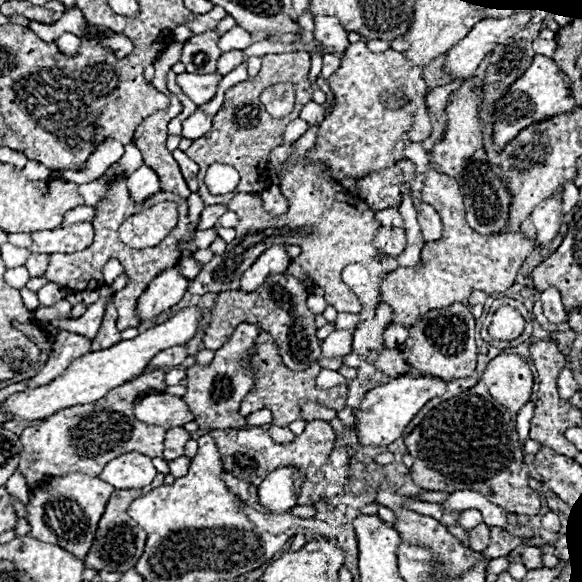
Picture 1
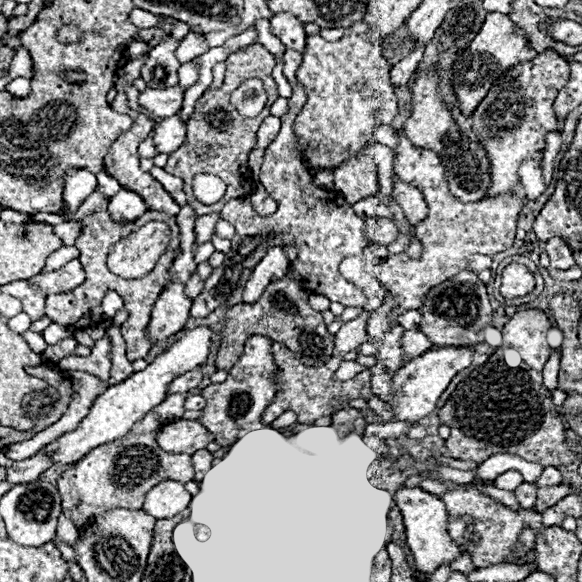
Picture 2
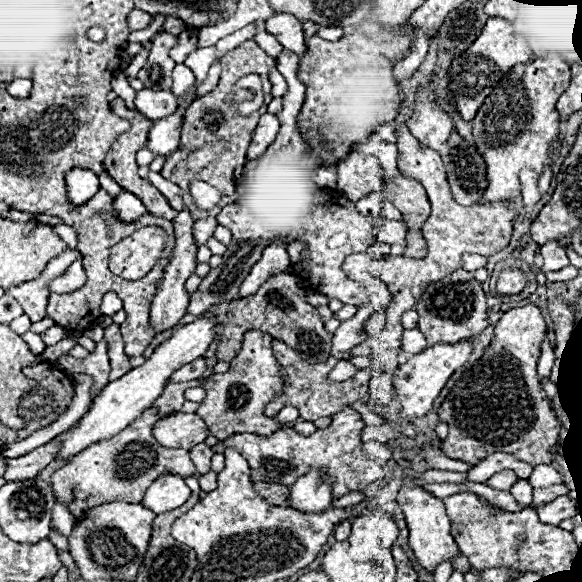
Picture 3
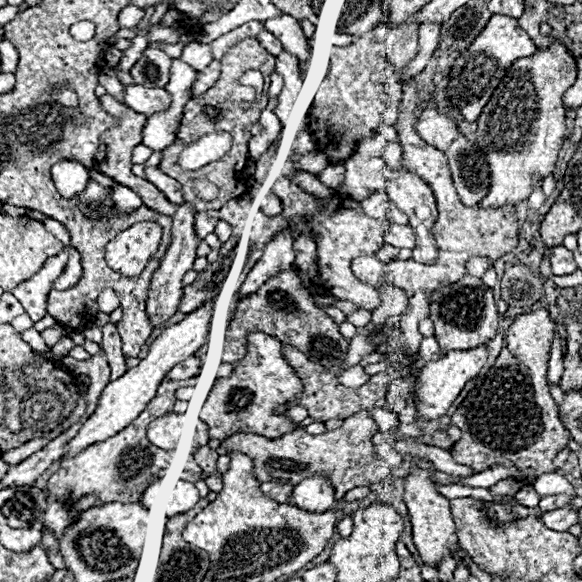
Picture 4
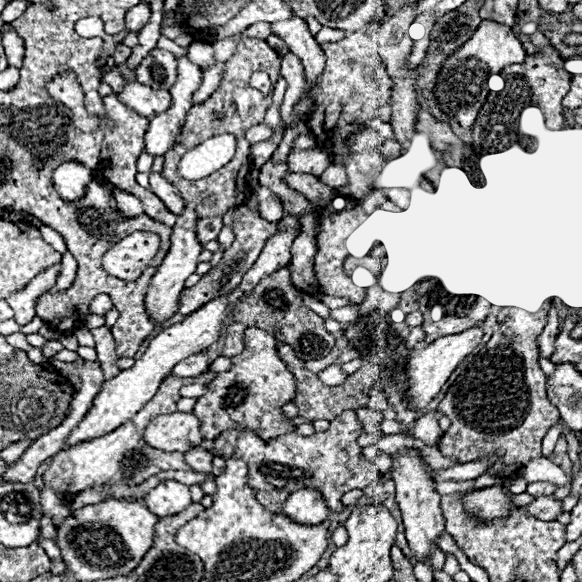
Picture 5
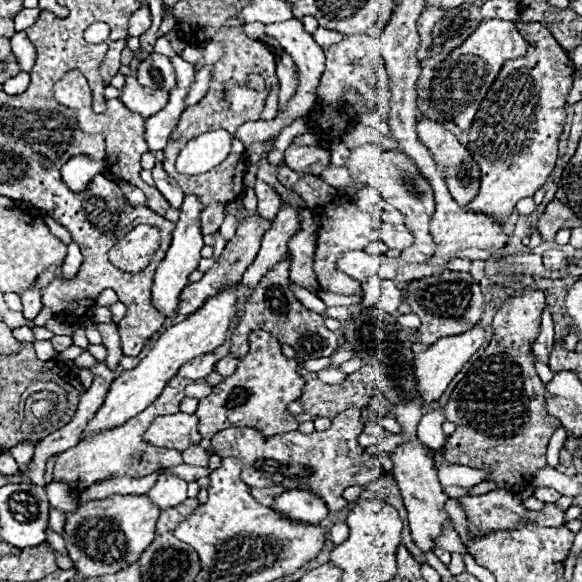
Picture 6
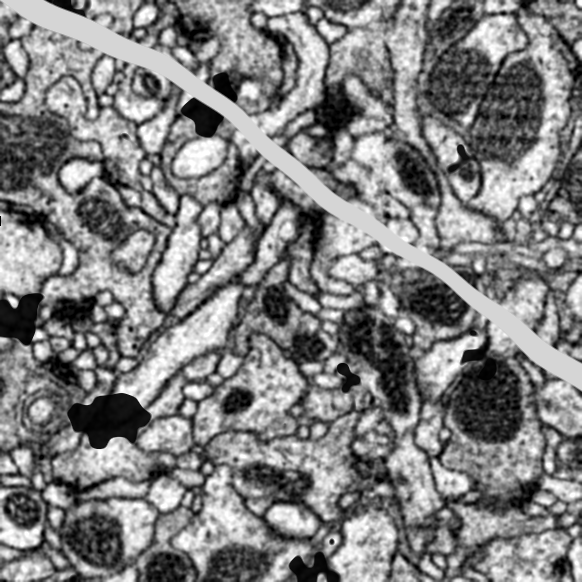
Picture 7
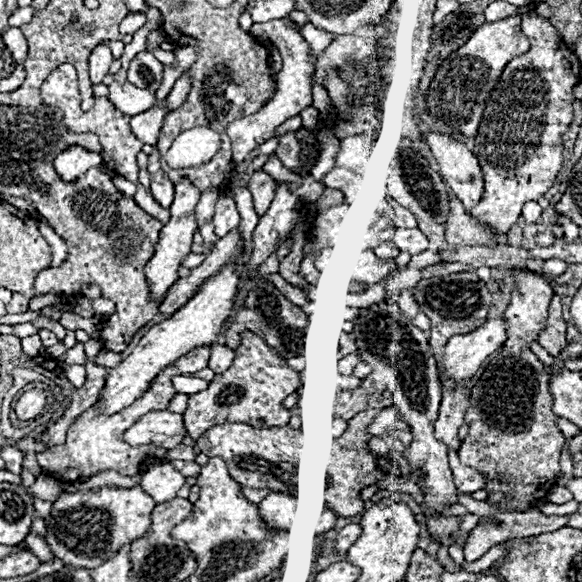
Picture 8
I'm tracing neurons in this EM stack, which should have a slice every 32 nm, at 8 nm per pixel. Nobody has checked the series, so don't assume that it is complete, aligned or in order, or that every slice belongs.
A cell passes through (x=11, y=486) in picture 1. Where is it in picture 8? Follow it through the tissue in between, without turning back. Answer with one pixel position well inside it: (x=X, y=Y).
(x=47, y=487)

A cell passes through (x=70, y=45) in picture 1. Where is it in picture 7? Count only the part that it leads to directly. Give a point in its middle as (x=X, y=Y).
(x=11, y=94)

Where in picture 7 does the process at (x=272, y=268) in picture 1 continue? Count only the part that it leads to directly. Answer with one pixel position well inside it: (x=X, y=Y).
(x=271, y=250)

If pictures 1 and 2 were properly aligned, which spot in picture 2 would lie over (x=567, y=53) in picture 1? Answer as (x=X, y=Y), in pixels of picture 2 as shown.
(x=519, y=5)

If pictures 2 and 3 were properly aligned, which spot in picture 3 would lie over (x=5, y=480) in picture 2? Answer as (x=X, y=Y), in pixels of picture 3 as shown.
(x=0, y=477)

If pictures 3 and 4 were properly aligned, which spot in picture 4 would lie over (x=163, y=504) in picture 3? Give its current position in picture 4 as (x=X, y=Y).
(x=174, y=508)

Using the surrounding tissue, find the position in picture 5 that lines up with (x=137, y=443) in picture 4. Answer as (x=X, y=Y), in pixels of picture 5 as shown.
(x=136, y=443)

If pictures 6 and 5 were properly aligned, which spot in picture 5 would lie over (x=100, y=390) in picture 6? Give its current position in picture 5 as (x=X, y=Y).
(x=92, y=392)

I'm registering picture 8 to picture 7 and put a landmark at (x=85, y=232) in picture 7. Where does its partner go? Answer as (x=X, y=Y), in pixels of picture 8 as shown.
(x=77, y=226)

